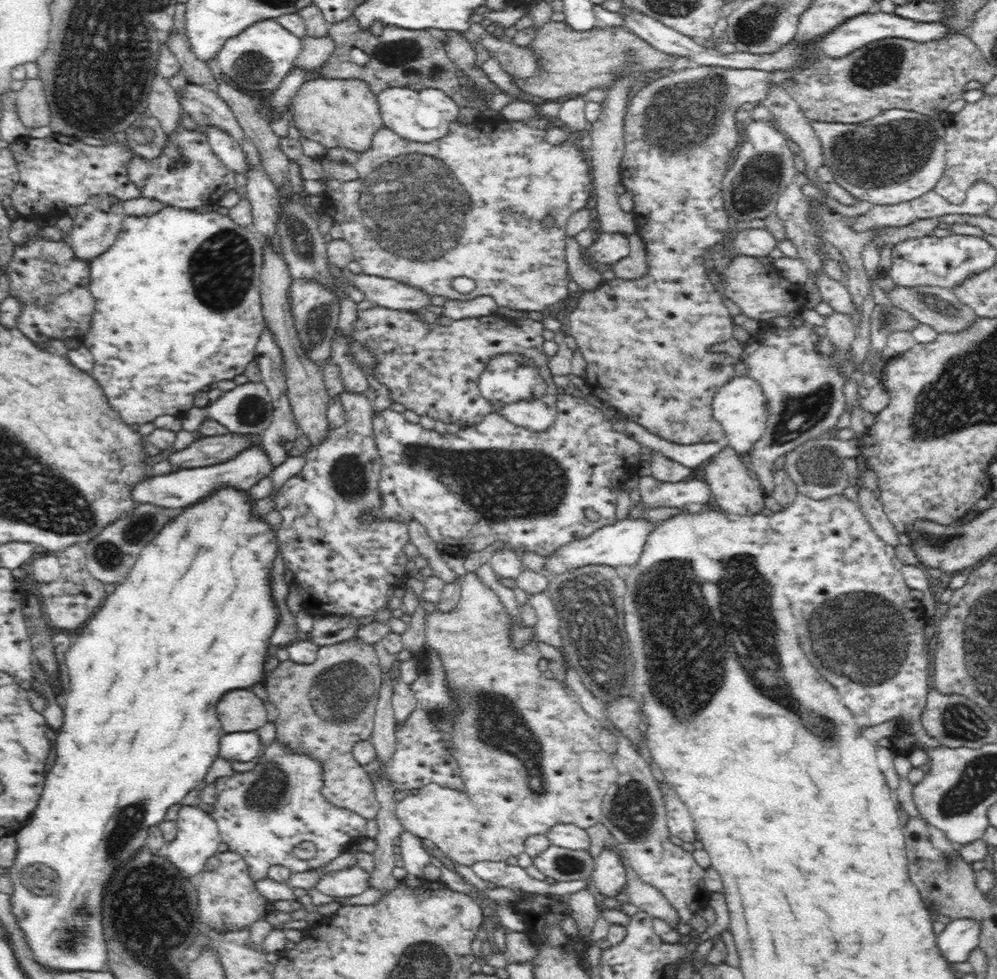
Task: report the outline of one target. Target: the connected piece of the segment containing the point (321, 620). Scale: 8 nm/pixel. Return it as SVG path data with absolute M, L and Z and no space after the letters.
M316 616L314 617L313 622L313 630L308 633L308 637L311 638L310 642L319 648L337 644L344 640L354 639L354 634L361 628L360 620L349 618L348 616Z

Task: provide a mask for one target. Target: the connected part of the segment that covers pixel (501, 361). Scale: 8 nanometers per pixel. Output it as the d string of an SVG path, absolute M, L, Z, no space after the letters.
M518 353L497 354L490 357L489 365L480 373L478 389L494 406L506 406L546 396L547 385L534 363Z

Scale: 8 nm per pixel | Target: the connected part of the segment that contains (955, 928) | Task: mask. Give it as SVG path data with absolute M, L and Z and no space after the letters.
M952 919L936 936L940 953L948 963L966 962L968 955L979 946L980 921L976 919Z

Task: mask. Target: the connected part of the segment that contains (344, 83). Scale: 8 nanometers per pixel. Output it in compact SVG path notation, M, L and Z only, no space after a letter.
M316 77L308 79L296 93L292 102L294 119L292 124L300 131L302 137L320 143L325 149L344 148L362 153L370 150L374 134L384 128L377 95L370 90L367 82L358 79L331 79Z

